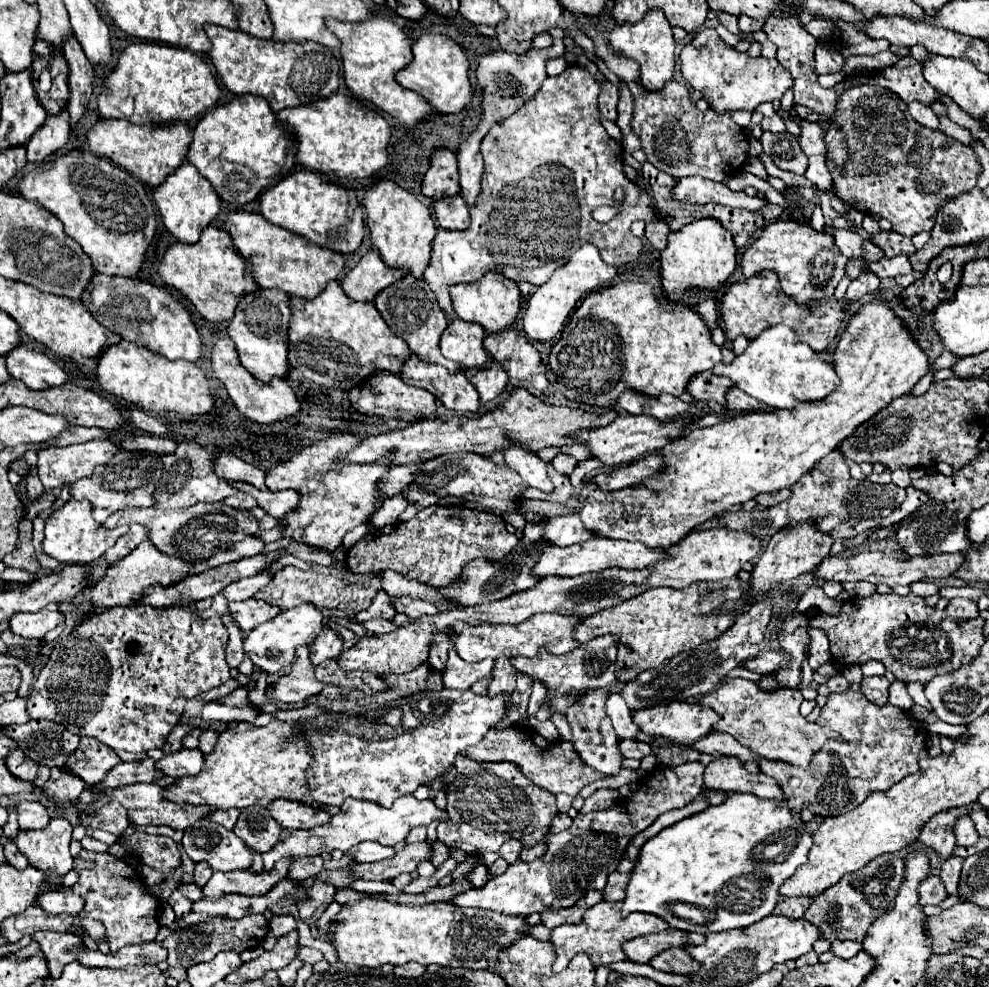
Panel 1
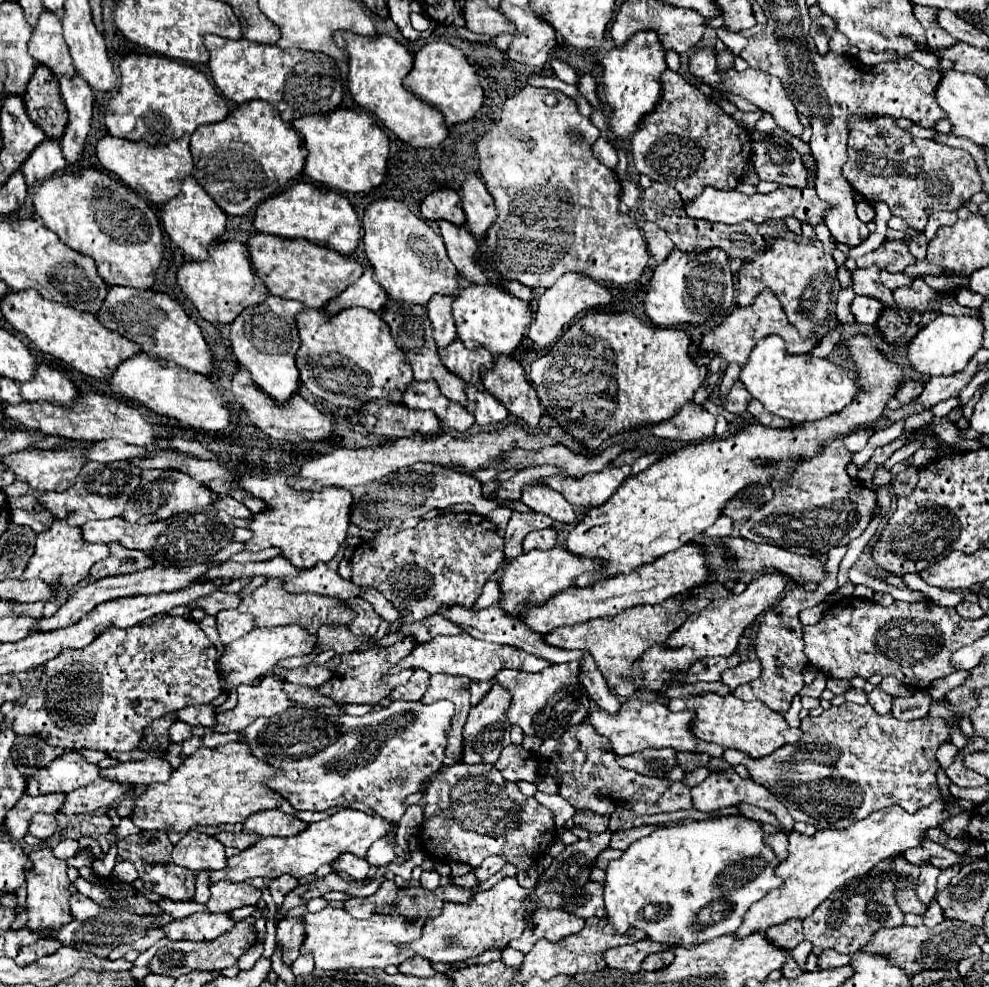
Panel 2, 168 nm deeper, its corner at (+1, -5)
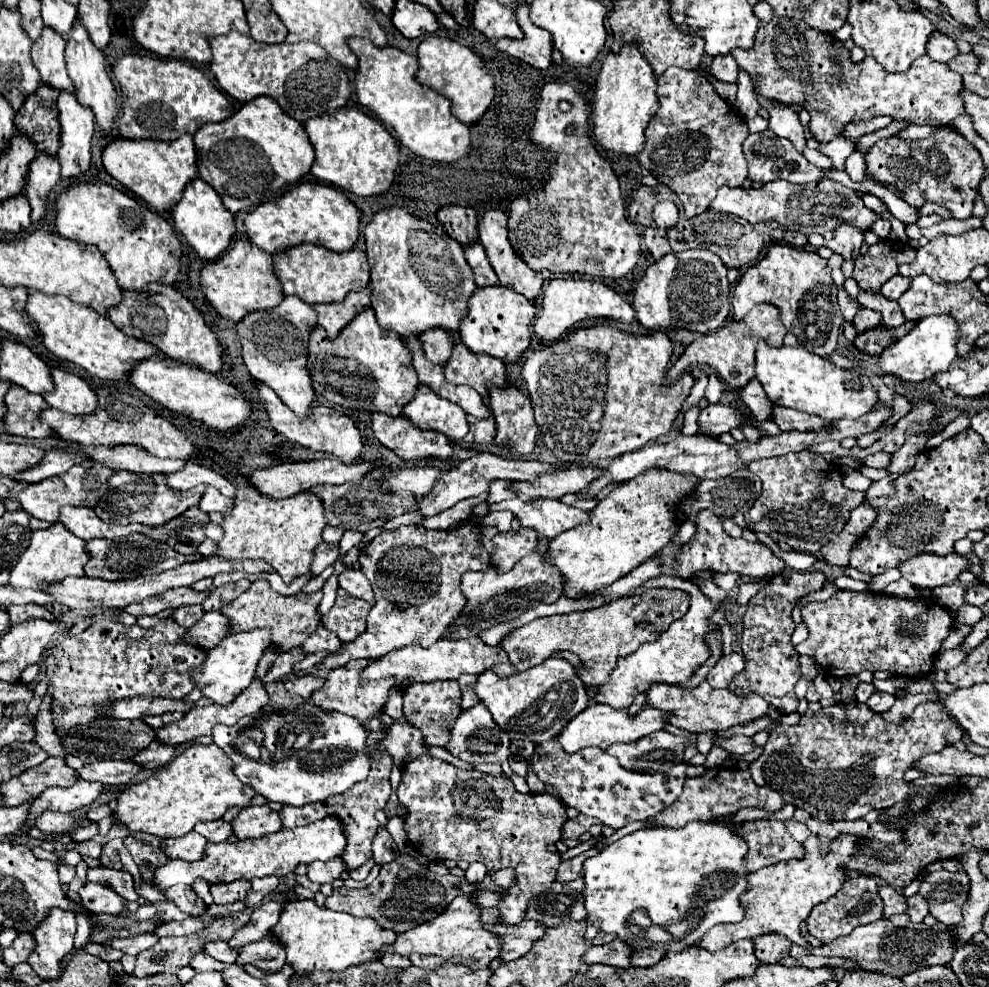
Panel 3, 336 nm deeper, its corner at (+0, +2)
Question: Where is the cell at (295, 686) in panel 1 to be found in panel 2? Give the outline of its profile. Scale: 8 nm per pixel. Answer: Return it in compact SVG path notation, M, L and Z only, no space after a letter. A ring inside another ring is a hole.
M263 678L257 686L241 684L237 688L239 700L233 710L221 712L215 716L215 726L211 728L193 728L195 736L205 736L209 732L239 732L247 728L259 716L275 716L287 710L291 700L287 700L285 692L281 690L283 680L279 678Z

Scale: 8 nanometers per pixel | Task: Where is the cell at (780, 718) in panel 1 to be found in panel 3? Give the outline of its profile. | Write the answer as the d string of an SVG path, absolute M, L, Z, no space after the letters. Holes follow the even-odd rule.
M702 681L694 689L684 689L680 685L668 685L668 683L658 683L656 687L650 687L648 703L652 707L658 707L662 711L672 713L670 723L690 731L690 733L706 733L706 731L726 731L734 725L746 725L756 719L768 717L770 703L764 701L760 695L748 695L748 697L738 697L730 689L712 689L708 681Z

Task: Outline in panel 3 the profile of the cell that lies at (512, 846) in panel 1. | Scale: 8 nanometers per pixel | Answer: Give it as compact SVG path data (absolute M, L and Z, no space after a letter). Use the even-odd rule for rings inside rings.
M476 861L476 863L470 863L470 867L468 867L468 871L466 871L466 881L478 883L478 881L482 881L486 875L488 875L488 867L486 867L482 861Z

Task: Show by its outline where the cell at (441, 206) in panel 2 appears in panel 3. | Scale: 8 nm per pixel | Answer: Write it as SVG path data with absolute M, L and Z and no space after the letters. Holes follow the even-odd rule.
M444 205L438 209L436 217L444 227L418 219L402 207L382 209L368 221L364 237L372 271L372 309L384 329L394 329L402 337L422 333L430 327L446 327L454 333L456 341L456 329L476 289L462 245L478 241L478 217L472 207L460 205Z

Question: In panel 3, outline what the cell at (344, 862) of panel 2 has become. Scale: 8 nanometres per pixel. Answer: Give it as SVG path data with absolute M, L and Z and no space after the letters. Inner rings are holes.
M336 857L336 859L330 859L330 861L320 861L320 863L310 863L308 865L308 877L314 881L314 883L332 883L334 879L340 877L340 873L346 869L346 863Z

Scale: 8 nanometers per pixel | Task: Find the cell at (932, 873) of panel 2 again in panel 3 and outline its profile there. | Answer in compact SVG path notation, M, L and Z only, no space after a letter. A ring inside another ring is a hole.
M920 893L912 895L908 899L908 911L906 913L910 915L910 921L912 923L920 923L928 915L928 901Z

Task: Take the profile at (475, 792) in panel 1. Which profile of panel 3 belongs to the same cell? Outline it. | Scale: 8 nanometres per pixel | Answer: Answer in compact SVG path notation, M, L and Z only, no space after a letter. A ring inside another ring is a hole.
M428 757L428 759L414 759L404 767L402 771L402 781L398 787L398 799L406 807L406 833L412 845L420 855L426 855L432 861L484 861L490 871L502 869L502 867L512 867L518 871L516 883L502 891L504 899L498 907L502 921L504 923L520 923L528 911L528 903L532 897L536 897L540 891L546 891L558 871L560 855L550 853L546 849L548 843L560 841L562 835L562 825L566 823L566 809L558 803L554 795L548 793L528 793L522 795L514 789L514 783L508 775L494 777L476 769L458 769L442 759Z

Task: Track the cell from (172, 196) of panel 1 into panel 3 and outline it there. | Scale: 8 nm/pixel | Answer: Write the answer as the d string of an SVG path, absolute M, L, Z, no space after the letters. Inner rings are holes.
M198 177L184 187L182 199L172 209L172 217L176 229L184 235L184 239L202 259L216 259L230 245L232 235L236 233L232 213L222 205L222 199L216 195L216 191Z

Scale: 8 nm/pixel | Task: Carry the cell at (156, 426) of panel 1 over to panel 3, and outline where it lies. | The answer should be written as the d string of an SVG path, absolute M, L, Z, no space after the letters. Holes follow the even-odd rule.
M230 473L228 479L236 483L236 507L224 515L224 537L218 541L218 557L226 559L266 559L282 575L284 583L310 573L310 563L318 545L324 543L322 531L328 527L324 503L318 495L298 493L288 499L270 499L256 491L256 487L240 473Z

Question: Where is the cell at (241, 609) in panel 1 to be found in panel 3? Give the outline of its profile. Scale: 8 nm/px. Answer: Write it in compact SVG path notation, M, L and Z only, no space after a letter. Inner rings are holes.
M218 609L208 611L192 629L188 629L186 641L192 641L194 645L200 645L204 649L212 649L230 633L230 619Z

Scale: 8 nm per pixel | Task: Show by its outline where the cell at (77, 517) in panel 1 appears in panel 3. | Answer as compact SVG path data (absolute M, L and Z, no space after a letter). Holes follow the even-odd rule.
M52 523L44 531L34 531L28 549L22 553L20 561L14 565L10 575L12 587L40 587L44 581L60 581L68 575L84 577L84 565L88 563L90 555L86 549L84 539L72 535L62 523Z

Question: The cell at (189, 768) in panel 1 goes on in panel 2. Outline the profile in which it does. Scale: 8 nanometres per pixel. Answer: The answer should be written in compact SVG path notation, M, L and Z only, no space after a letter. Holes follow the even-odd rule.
M145 758L139 762L115 764L101 770L101 778L111 778L113 782L127 782L129 786L149 786L153 782L167 782L171 776L171 766L163 758Z

